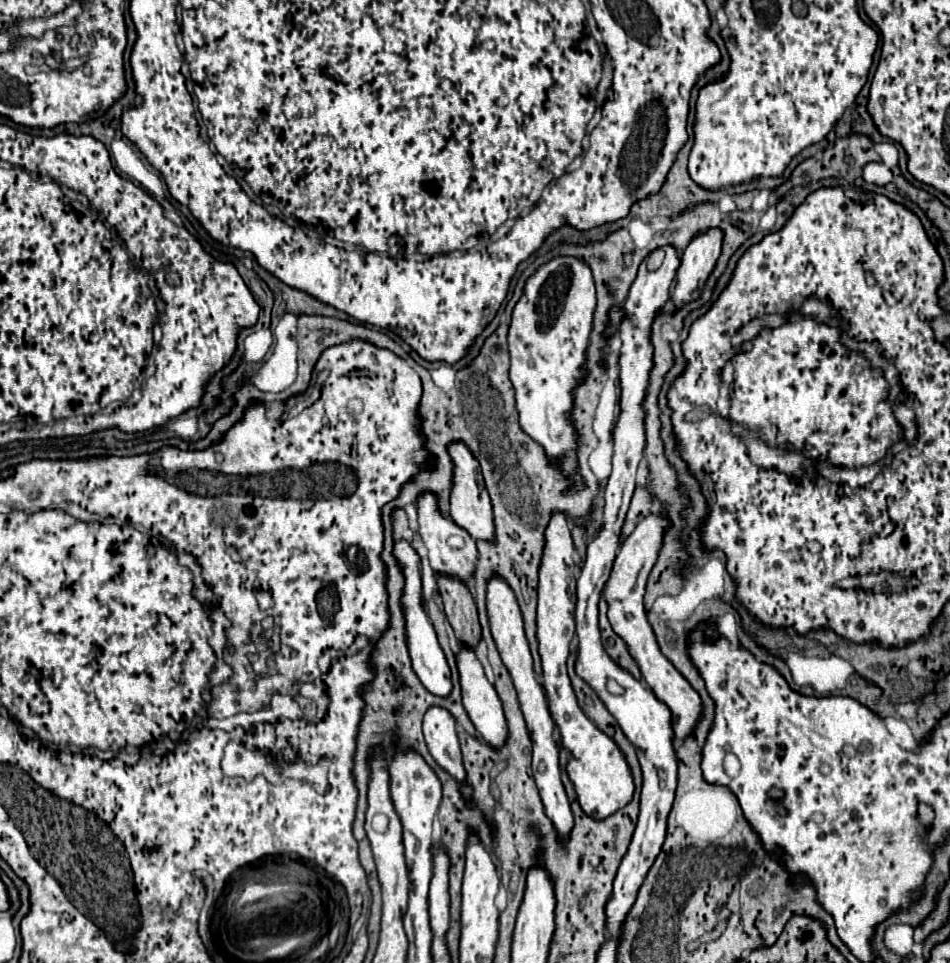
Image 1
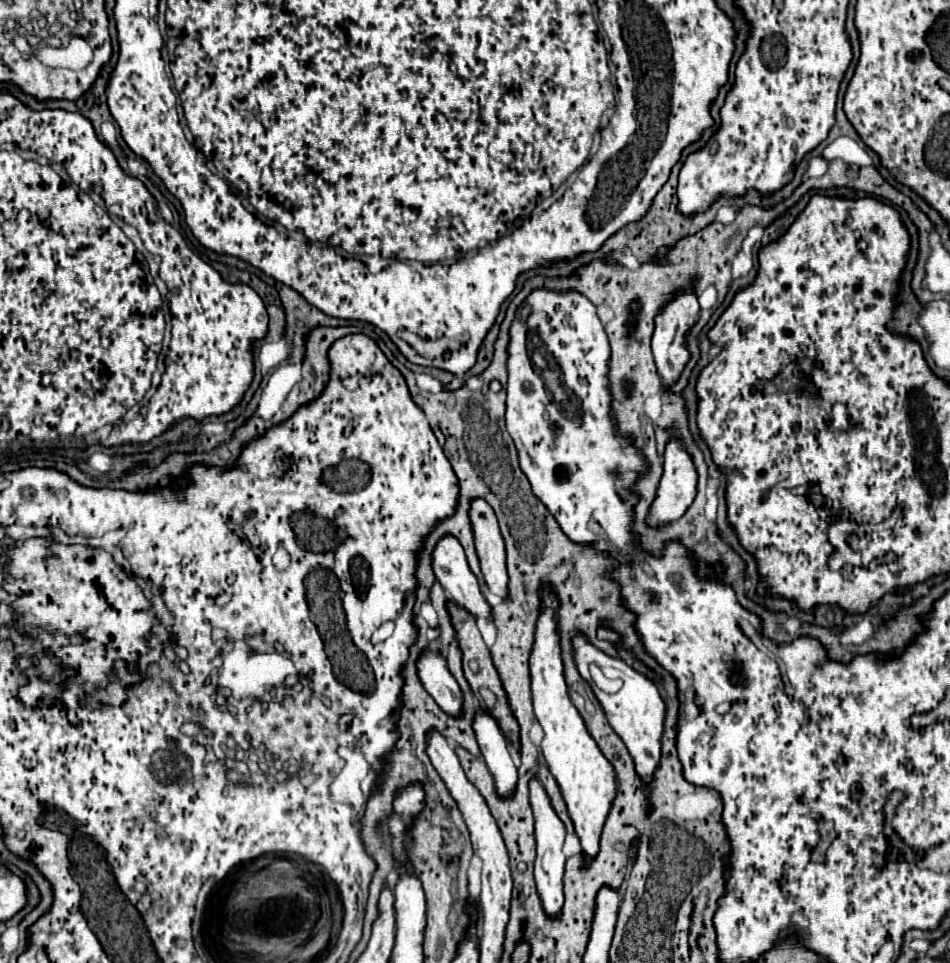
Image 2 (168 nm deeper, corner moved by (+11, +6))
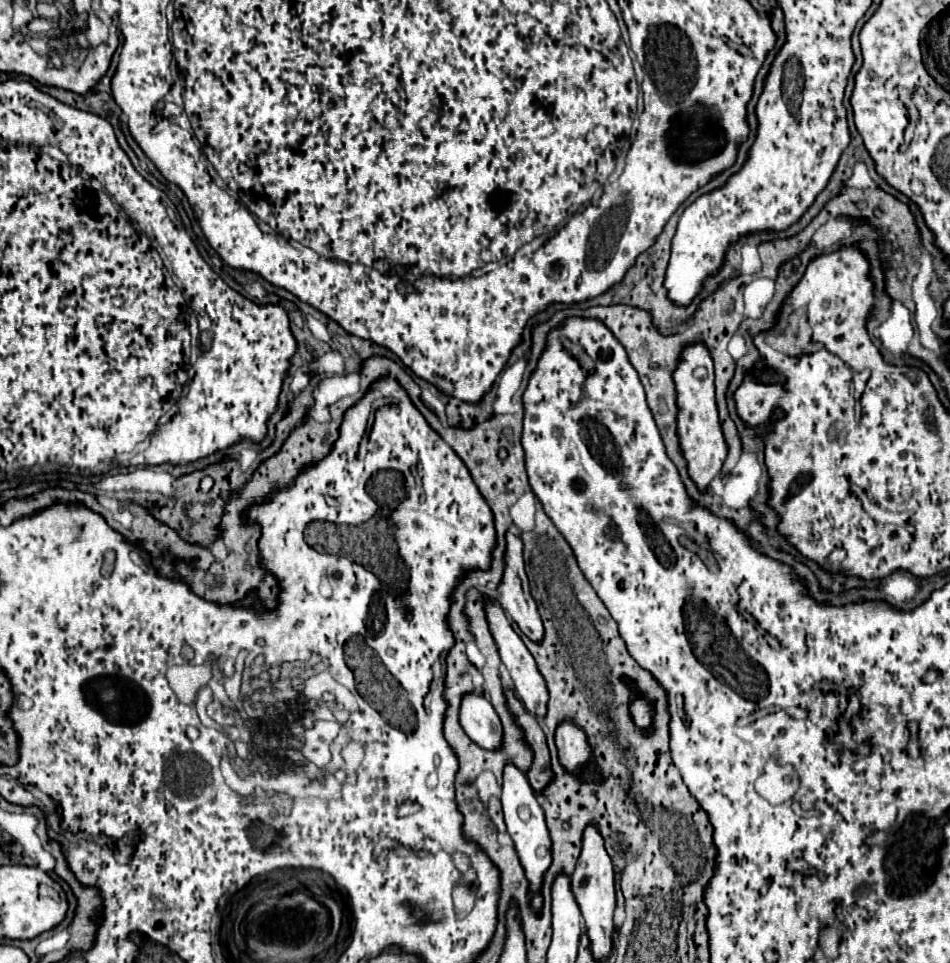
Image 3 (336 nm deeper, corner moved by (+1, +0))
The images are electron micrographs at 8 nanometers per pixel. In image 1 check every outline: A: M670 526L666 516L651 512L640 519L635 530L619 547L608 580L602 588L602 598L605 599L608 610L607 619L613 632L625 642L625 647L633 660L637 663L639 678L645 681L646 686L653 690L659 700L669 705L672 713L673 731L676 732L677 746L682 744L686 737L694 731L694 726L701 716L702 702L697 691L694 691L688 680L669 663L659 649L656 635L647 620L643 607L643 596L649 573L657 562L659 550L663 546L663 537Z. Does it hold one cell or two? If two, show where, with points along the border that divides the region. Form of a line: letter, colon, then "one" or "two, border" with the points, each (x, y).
A: one

